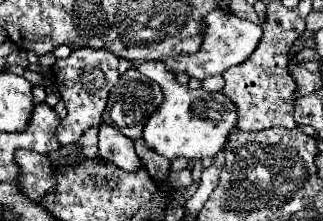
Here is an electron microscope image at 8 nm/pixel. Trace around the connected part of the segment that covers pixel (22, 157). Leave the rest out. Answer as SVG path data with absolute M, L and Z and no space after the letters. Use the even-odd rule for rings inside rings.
M16 151L16 165L20 167L20 179L16 179L16 187L30 199L40 203L42 197L54 189L56 179L52 175L52 165L46 155L38 155L36 151Z

